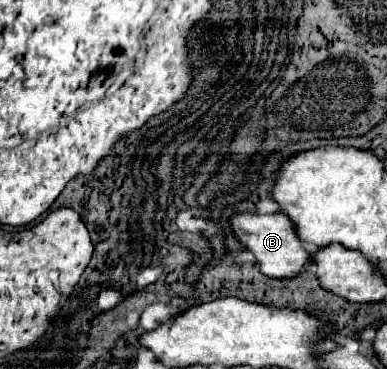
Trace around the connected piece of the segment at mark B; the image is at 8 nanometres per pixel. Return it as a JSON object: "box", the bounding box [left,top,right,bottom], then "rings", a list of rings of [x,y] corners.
{"box":[229,212,309,278],"rings":[[[237,212],[229,218],[229,226],[243,248],[255,256],[259,270],[269,278],[291,278],[303,270],[305,262],[309,262],[309,252],[301,246],[291,220],[287,220],[285,214]]]}

